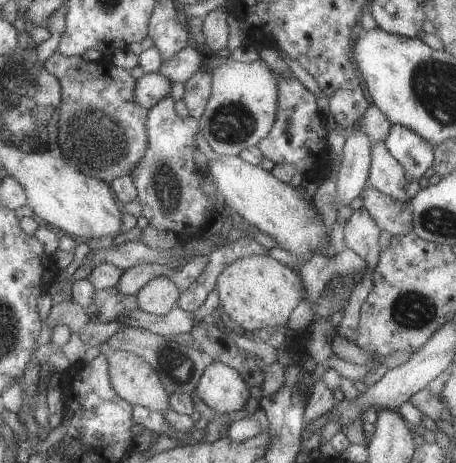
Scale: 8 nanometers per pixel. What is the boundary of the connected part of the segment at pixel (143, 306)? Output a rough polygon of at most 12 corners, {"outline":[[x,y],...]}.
{"outline":[[162,275],[135,298],[141,311],[165,316],[175,307],[178,287]]}

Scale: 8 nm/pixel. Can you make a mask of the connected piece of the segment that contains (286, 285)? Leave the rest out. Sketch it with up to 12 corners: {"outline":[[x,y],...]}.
{"outline":[[235,260],[214,285],[247,333],[285,326],[305,296],[296,269]]}

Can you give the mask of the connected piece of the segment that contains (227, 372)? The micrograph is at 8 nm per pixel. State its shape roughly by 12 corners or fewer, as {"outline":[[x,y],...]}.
{"outline":[[207,362],[194,392],[219,415],[250,397],[233,368]]}

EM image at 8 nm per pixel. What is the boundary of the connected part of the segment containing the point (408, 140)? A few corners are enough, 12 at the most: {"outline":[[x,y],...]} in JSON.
{"outline":[[393,124],[384,144],[407,183],[429,175],[434,147]]}

